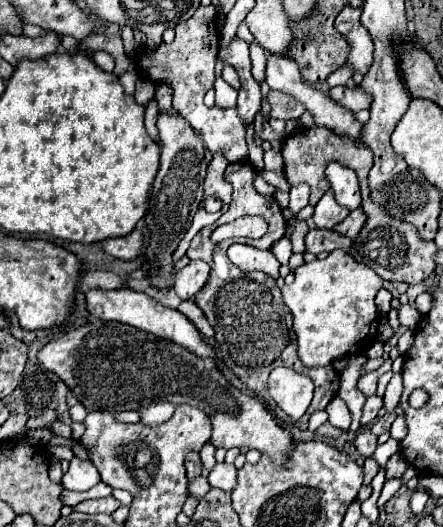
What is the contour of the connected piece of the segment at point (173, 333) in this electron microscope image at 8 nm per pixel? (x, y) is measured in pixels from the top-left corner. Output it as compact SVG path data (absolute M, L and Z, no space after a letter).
M116 288L116 290L88 290L86 294L86 308L90 312L92 318L100 318L100 320L116 320L122 324L130 324L134 328L140 328L144 332L150 334L158 334L162 338L168 338L180 346L184 346L186 350L194 352L196 356L202 358L214 358L214 350L204 342L204 338L198 334L198 330L190 324L190 320L186 320L186 316L178 310L166 308L164 304L160 304L158 300L146 296L144 292L134 292L130 288Z

